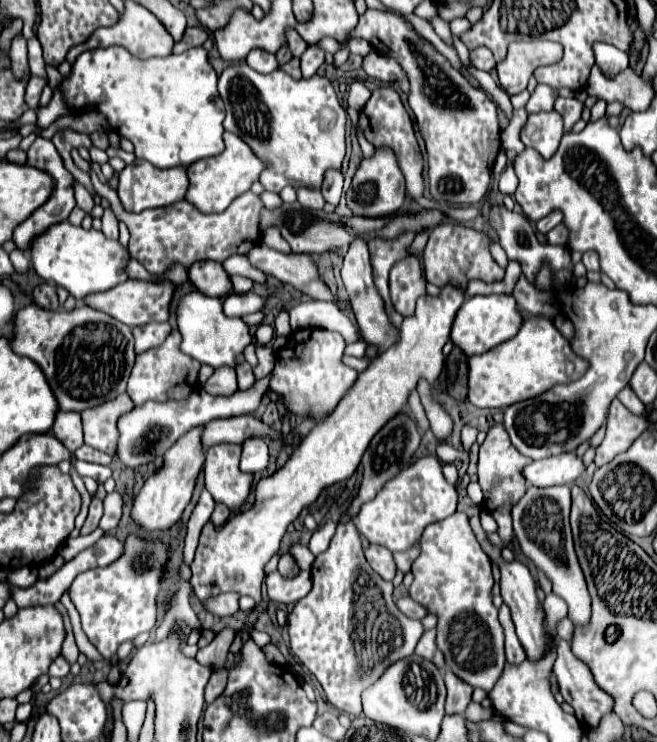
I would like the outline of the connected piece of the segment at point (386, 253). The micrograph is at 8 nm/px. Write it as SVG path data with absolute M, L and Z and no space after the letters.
M404 231L400 233L396 239L380 239L374 237L368 241L368 249L370 249L370 263L372 263L372 277L374 277L374 285L380 293L380 297L384 299L384 309L386 315L390 319L390 323L394 327L400 327L402 323L402 315L394 309L392 301L390 301L390 293L388 293L388 273L392 269L394 263L402 261L408 257L408 247L414 239L414 231Z

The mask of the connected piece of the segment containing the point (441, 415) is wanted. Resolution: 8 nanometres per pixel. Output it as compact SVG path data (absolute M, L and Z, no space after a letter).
M420 381L418 393L420 393L422 405L424 405L424 409L426 409L426 415L428 415L428 421L430 421L430 427L432 427L434 435L436 435L436 437L448 437L450 431L452 431L452 419L450 419L448 413L436 403L436 399L430 395L430 383Z

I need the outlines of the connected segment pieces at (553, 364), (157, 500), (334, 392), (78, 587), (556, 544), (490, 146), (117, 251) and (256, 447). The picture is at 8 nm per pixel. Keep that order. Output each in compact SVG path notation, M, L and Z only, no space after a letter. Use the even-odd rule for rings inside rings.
M528 317L522 321L520 331L508 339L504 345L496 345L482 355L468 357L468 401L476 407L504 409L512 403L536 397L558 383L568 383L578 379L586 361L574 357L568 339L546 317Z
M194 427L192 431L188 431L176 441L176 445L164 455L162 467L146 479L144 487L134 499L134 507L132 507L134 521L146 531L170 529L182 517L182 511L190 503L194 483L204 465L204 459L206 459L206 453L202 451L202 429Z
M310 329L308 335L310 335L308 341L290 339L284 351L278 353L270 389L284 397L284 405L288 413L308 415L314 421L320 421L330 415L330 409L334 409L342 393L346 393L346 389L354 383L354 377L358 377L358 373L352 367L340 363L340 357L346 347L340 333L328 329ZM296 347L300 347L302 351L294 351Z
M130 533L126 541L128 553L122 553L120 559L104 569L80 573L70 585L70 597L80 613L82 629L104 659L112 659L120 643L134 639L156 625L160 581L168 565L168 547L162 539Z
M528 487L526 495L514 505L512 519L514 519L514 533L520 549L532 563L542 569L554 585L554 593L568 603L568 617L574 625L586 625L590 621L590 595L586 589L586 581L582 569L578 565L572 533L570 533L570 487L546 487L534 489Z
M366 9L366 13L360 15L358 25L348 33L348 37L350 39L356 39L356 37L358 39L366 39L378 53L394 57L400 63L402 71L406 73L406 77L410 81L408 105L414 111L414 117L418 121L418 131L422 135L422 139L426 143L426 151L428 151L430 195L436 201L446 201L446 203L452 203L452 205L480 203L484 199L484 195L488 193L488 189L490 189L492 165L494 165L494 159L496 159L496 155L500 151L500 133L498 133L496 105L482 89L476 89L476 87L480 86L476 79L465 77L468 80L466 81L458 73L461 62L456 50L445 43L441 43L441 39L428 20L414 15L414 21L406 23L400 15L384 13L384 11L376 11L376 9Z
M68 221L50 225L44 233L36 235L34 241L30 241L28 253L34 271L42 279L54 281L58 287L64 287L78 301L90 293L112 289L114 285L128 279L128 251L118 241L106 239L102 231L82 229Z
M252 437L244 441L240 471L244 473L258 473L264 471L268 465L268 445L260 437Z

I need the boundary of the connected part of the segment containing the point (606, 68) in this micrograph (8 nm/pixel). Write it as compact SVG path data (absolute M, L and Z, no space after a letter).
M596 43L594 45L594 55L596 55L596 63L600 65L600 69L610 77L628 67L628 53L616 49L614 45Z

